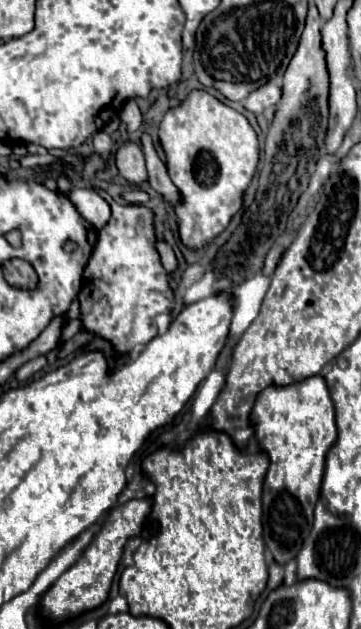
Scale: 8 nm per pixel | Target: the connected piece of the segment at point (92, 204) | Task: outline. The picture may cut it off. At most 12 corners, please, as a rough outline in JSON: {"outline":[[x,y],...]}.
{"outline":[[73,188],[69,200],[95,228],[111,218],[95,190]]}

